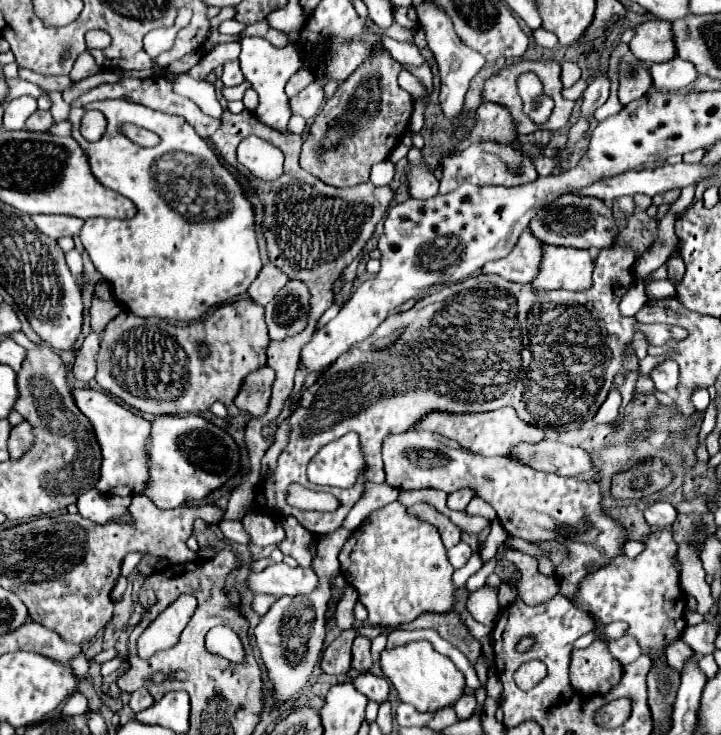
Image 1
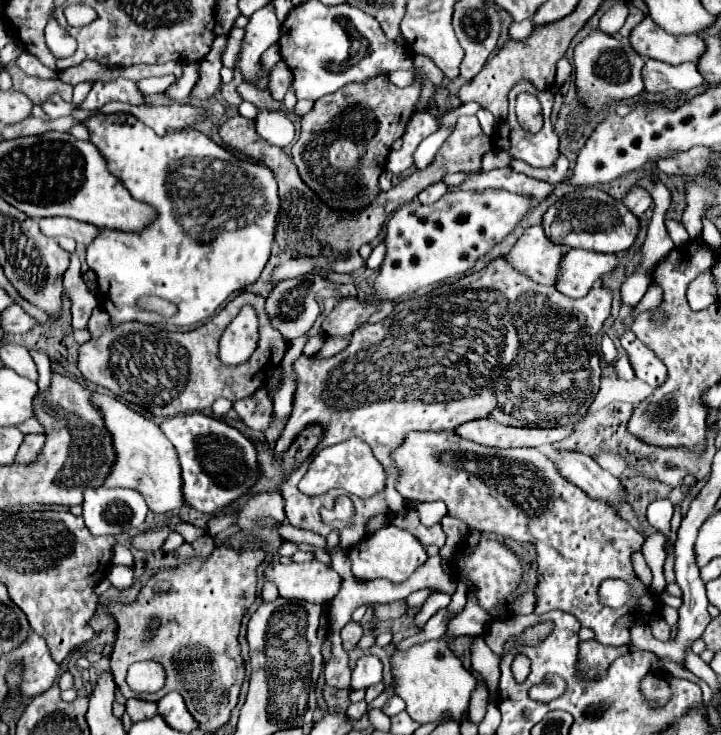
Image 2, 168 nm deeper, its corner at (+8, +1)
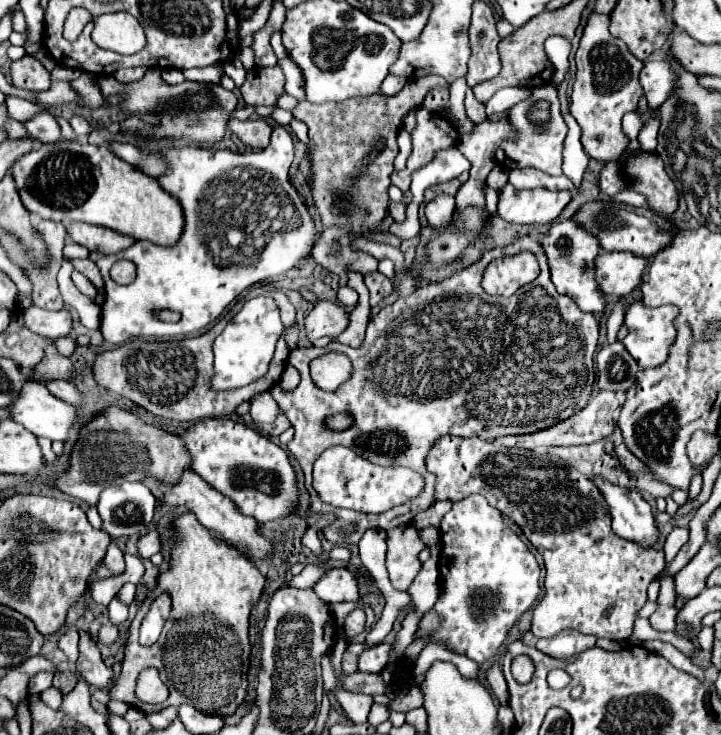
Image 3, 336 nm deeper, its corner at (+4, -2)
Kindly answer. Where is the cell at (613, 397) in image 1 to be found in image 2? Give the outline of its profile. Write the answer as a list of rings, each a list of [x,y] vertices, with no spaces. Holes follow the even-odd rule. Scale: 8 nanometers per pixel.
[[[608,334],[602,336],[602,354],[604,354],[606,362],[612,366],[614,358],[616,358],[616,348],[614,348],[614,342],[608,338]]]

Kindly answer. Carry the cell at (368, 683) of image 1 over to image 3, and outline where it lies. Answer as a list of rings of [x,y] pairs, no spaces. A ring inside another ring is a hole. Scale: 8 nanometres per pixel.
[[[382,643],[382,645],[362,653],[358,659],[358,669],[364,673],[382,673],[388,665],[388,657],[390,657],[392,649],[394,649],[392,645]]]

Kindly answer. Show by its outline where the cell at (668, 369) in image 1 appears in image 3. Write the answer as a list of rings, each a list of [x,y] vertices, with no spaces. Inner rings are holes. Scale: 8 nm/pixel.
[[[636,301],[634,305],[628,307],[626,311],[626,327],[628,327],[628,335],[624,337],[624,347],[628,349],[628,353],[636,359],[636,363],[640,365],[640,369],[652,369],[652,367],[660,367],[666,363],[672,341],[676,339],[676,327],[674,327],[674,319],[678,315],[678,309],[672,305],[662,305],[662,307],[644,307],[640,301]]]

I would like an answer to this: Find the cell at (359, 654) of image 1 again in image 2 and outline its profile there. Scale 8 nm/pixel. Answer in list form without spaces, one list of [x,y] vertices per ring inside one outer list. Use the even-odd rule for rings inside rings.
[[[350,620],[344,628],[342,628],[342,642],[344,642],[344,650],[352,650],[358,640],[362,638],[362,626],[354,620]]]

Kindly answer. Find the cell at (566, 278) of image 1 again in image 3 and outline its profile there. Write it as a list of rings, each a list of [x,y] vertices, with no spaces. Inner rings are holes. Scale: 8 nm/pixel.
[[[600,253],[594,261],[594,277],[604,295],[624,297],[636,289],[646,269],[646,259],[632,253]]]

